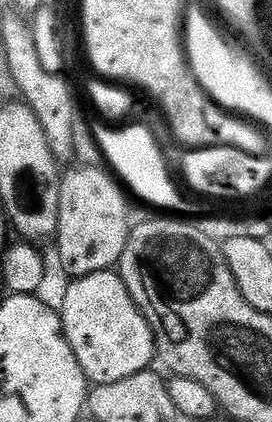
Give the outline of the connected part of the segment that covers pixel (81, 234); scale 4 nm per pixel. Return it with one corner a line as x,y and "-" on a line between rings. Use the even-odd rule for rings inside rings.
88,164
61,173
58,188
58,224
54,235
56,254
69,270
79,276
115,267
128,239
128,202
119,183
105,172

